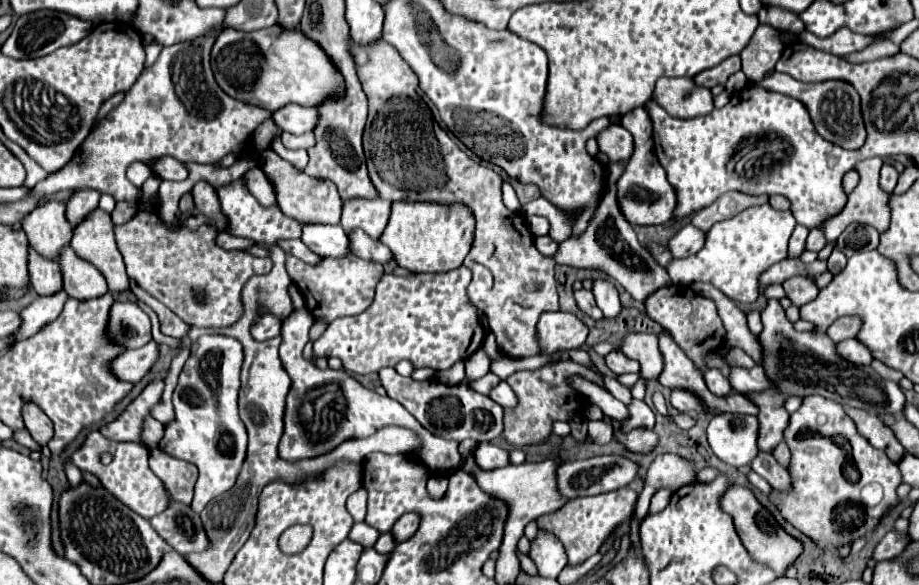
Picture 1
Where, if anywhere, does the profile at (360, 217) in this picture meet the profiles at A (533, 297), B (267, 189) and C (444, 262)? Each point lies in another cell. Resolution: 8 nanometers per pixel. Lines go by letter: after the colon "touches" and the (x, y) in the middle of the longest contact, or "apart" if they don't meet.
A: touches (385, 199)
B: apart
C: touches (387, 222)

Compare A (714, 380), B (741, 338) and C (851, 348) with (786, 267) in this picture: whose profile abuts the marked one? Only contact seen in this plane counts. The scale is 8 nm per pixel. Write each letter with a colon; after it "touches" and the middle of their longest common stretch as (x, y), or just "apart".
A: apart
B: apart
C: apart

